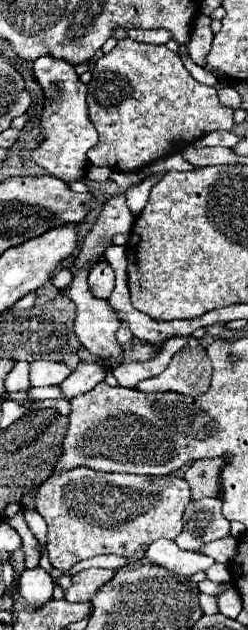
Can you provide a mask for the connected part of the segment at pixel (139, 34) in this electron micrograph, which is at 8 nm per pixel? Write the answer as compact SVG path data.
M130 29L128 37L138 41L138 43L152 43L152 45L164 45L172 39L172 33L166 29L154 29L154 31L144 31L144 29Z

